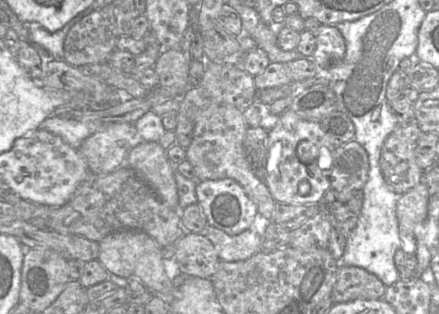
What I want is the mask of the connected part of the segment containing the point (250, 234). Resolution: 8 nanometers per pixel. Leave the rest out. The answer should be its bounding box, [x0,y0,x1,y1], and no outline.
[201,224,261,261]

